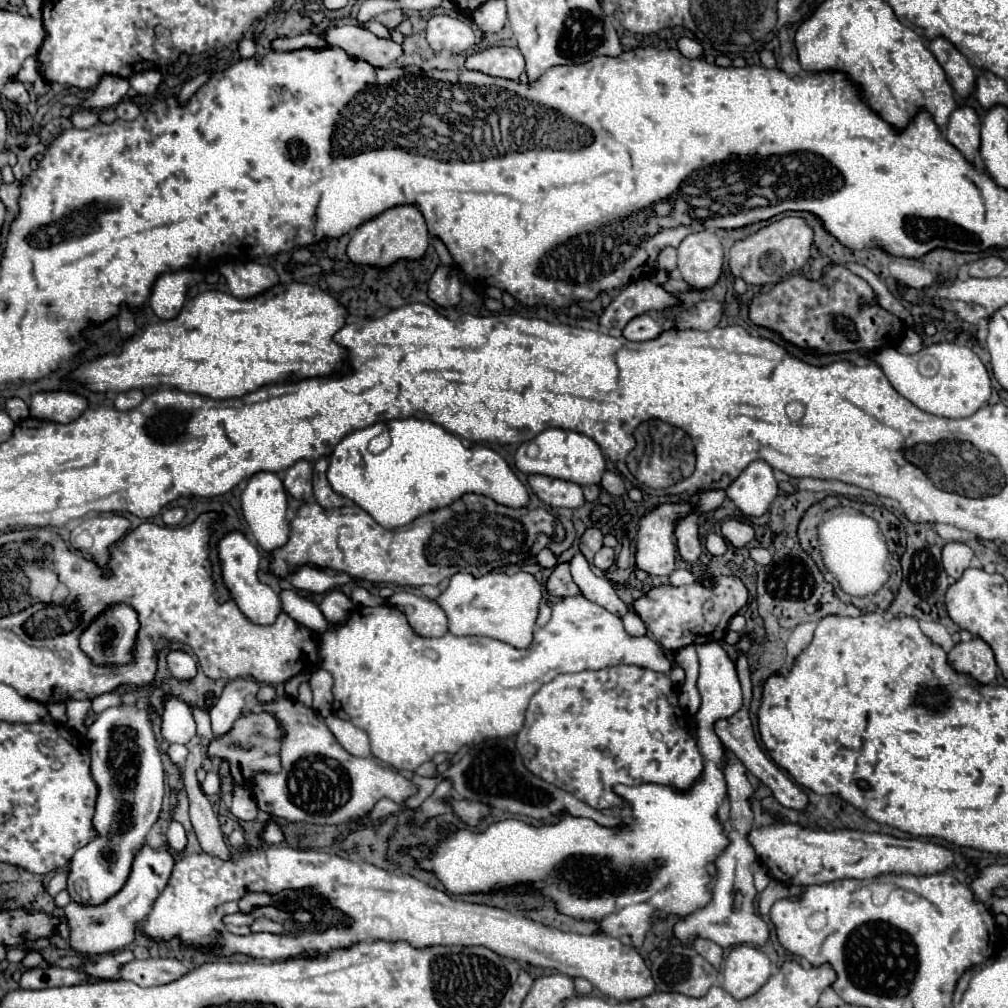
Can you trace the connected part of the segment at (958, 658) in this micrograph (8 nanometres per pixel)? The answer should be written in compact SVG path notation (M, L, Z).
M979 637L957 643L949 651L949 665L953 665L959 673L969 673L981 685L991 683L997 675L993 649Z

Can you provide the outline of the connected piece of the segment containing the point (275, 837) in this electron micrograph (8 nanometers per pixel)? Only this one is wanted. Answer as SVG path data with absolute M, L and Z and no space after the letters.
M267 821L261 835L267 843L281 843L281 833L277 833L277 825L273 825L273 821Z

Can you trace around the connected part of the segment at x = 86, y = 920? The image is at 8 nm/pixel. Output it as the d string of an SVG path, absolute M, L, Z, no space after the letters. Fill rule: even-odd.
M145 845L133 861L133 869L125 887L117 895L113 895L109 901L105 901L105 905L83 907L71 901L65 907L71 949L77 953L87 953L87 955L105 955L131 945L135 941L137 927L149 915L155 899L165 889L171 869L173 869L173 859L165 847L151 849L149 845Z

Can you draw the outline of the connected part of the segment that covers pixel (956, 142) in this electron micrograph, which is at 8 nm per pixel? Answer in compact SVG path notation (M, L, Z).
M959 107L951 113L949 125L947 125L947 141L961 151L961 155L973 163L973 157L979 149L979 117L971 107Z

